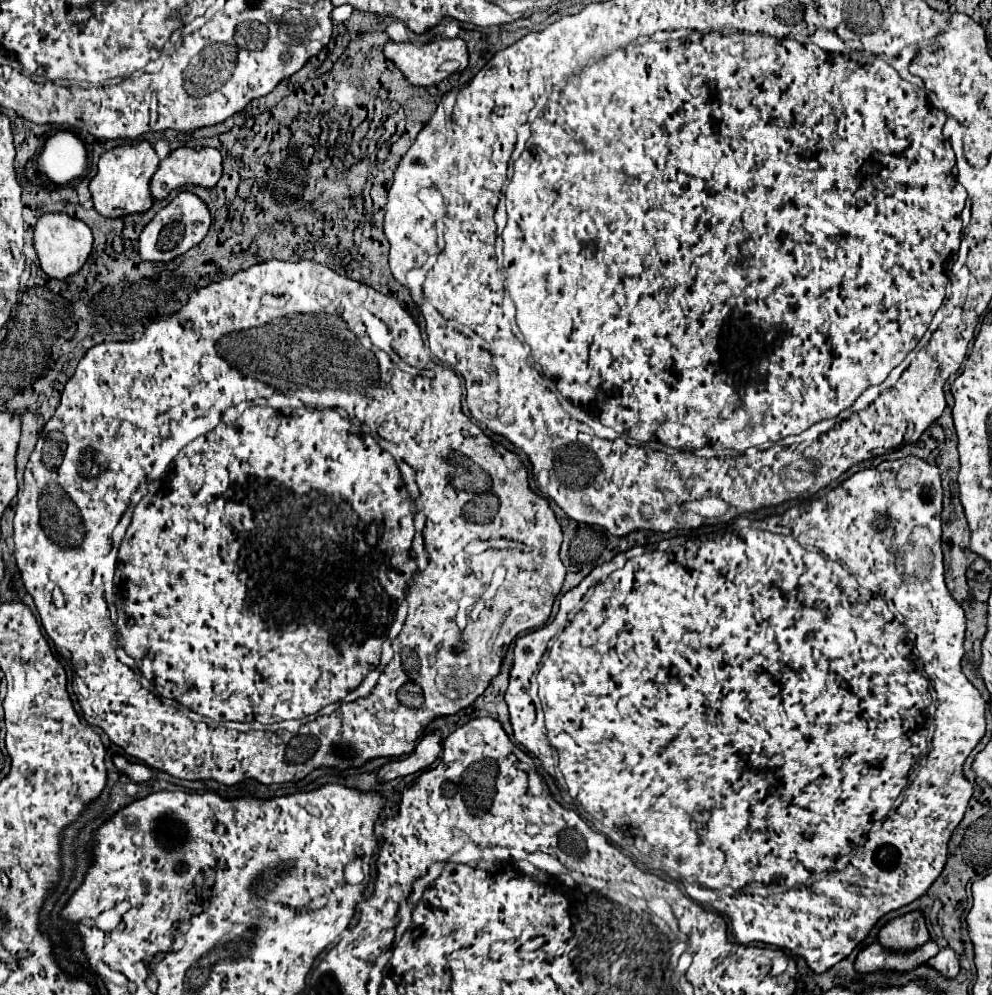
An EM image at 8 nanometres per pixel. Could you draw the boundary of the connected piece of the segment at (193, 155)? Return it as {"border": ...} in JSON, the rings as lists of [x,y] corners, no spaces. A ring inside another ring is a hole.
{"border":[[[179,147],[171,151],[151,177],[151,195],[163,201],[173,189],[199,185],[211,189],[221,179],[221,153],[217,149]]]}

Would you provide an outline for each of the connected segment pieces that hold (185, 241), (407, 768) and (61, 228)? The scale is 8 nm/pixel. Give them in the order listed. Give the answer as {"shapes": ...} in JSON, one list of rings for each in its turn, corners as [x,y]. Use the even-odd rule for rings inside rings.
{"shapes":[[[[179,193],[165,209],[161,209],[149,225],[139,235],[137,243],[137,253],[141,261],[151,261],[151,263],[169,263],[175,257],[183,255],[189,251],[193,245],[197,245],[205,235],[211,225],[211,215],[207,205],[193,193]]],[[[433,733],[433,735],[425,735],[415,751],[407,757],[401,757],[401,759],[393,759],[389,761],[387,765],[383,765],[379,771],[377,771],[377,781],[379,783],[387,783],[387,781],[393,781],[397,777],[407,777],[407,775],[413,775],[421,769],[427,769],[441,753],[441,735],[439,733]]],[[[47,213],[41,215],[35,225],[35,251],[41,261],[41,269],[53,279],[67,279],[75,275],[87,261],[93,245],[91,229],[67,213]]]]}

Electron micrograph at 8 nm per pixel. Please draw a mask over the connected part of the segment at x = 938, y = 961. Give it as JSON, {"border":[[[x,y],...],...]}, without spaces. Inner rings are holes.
{"border":[[[941,949],[927,965],[941,973],[945,979],[955,979],[959,973],[959,957],[951,949]]]}

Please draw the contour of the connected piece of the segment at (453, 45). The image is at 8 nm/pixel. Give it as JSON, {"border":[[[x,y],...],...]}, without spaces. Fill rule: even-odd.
{"border":[[[439,39],[431,41],[425,45],[413,45],[413,43],[393,43],[389,41],[385,45],[385,59],[389,59],[401,73],[403,77],[415,85],[415,87],[431,87],[449,77],[455,71],[463,71],[467,67],[467,47],[463,39]]]}

